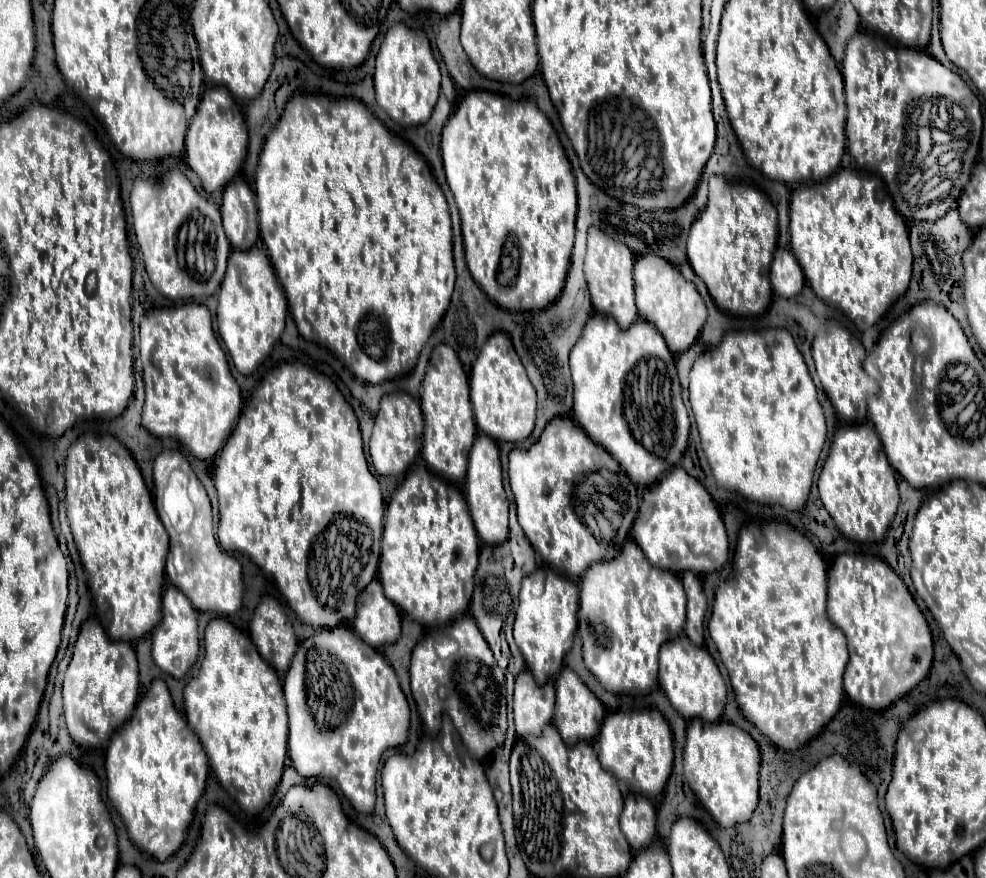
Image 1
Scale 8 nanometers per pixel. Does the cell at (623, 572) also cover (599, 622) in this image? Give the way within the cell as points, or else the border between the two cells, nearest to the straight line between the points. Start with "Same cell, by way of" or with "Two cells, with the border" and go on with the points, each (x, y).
Same cell, by way of (596, 589)

